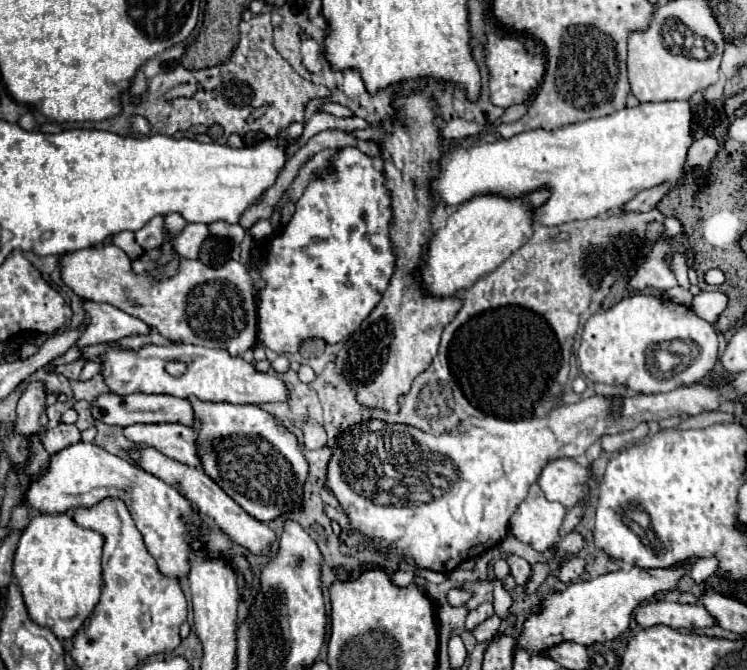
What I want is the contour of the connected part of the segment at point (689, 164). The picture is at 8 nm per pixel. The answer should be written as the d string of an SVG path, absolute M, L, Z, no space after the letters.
M704 136L704 138L700 138L700 140L696 140L690 148L688 148L688 156L686 156L686 174L684 174L684 178L690 178L690 176L694 176L694 166L702 166L702 168L706 168L712 160L714 160L714 156L716 156L716 152L718 152L718 142L714 140L714 136Z

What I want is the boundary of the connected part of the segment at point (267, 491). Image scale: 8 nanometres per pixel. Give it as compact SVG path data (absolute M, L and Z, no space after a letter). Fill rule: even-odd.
M190 398L190 404L196 412L196 418L202 422L198 428L198 454L202 456L204 472L252 518L260 522L270 522L276 516L302 508L302 484L308 474L308 462L302 456L302 446L294 434L290 434L276 418L258 406L244 404L216 404L216 402L200 402L198 398Z

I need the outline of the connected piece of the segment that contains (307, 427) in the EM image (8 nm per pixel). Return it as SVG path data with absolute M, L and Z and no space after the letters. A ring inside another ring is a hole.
M306 418L302 420L302 446L308 448L308 450L316 450L316 448L322 448L326 446L326 432L324 428L312 420L312 418Z

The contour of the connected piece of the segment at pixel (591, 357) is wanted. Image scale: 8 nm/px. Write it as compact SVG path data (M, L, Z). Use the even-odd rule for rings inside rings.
M636 294L618 302L610 310L600 310L586 322L578 360L580 370L584 370L584 376L592 382L624 386L626 390L634 390L640 394L658 394L704 380L718 360L718 336L714 326L698 318L688 306L660 300L654 296Z

